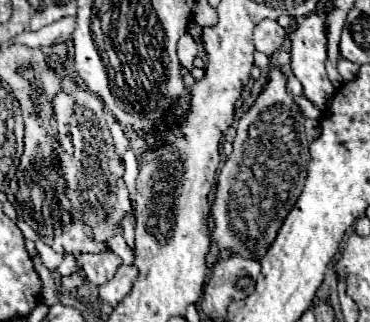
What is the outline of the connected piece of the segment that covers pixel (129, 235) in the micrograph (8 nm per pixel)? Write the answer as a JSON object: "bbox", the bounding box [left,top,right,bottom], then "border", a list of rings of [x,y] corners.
{"bbox":[121,211,135,247],"border":[[[135,211],[127,217],[123,217],[121,225],[123,225],[123,237],[125,237],[127,245],[133,247],[133,243],[135,243]]]}

